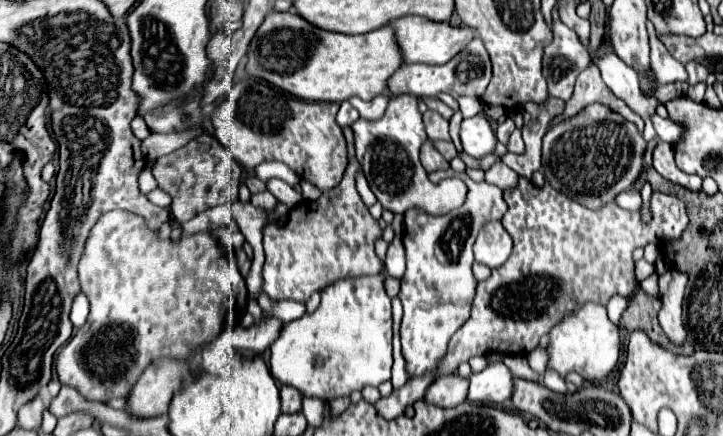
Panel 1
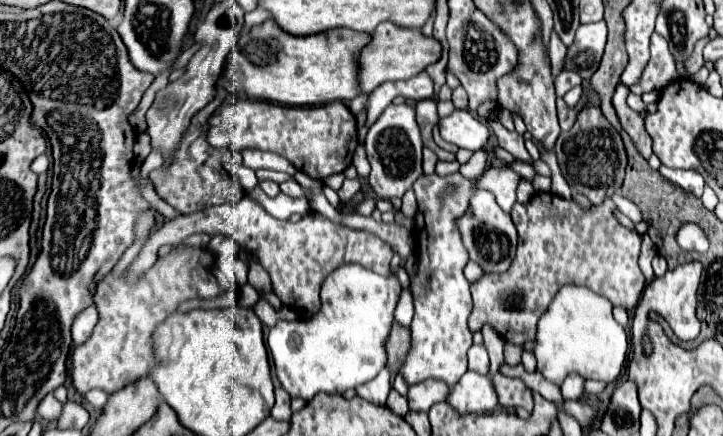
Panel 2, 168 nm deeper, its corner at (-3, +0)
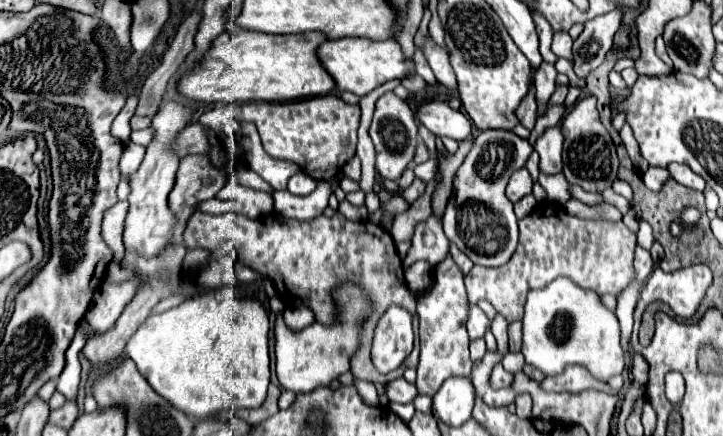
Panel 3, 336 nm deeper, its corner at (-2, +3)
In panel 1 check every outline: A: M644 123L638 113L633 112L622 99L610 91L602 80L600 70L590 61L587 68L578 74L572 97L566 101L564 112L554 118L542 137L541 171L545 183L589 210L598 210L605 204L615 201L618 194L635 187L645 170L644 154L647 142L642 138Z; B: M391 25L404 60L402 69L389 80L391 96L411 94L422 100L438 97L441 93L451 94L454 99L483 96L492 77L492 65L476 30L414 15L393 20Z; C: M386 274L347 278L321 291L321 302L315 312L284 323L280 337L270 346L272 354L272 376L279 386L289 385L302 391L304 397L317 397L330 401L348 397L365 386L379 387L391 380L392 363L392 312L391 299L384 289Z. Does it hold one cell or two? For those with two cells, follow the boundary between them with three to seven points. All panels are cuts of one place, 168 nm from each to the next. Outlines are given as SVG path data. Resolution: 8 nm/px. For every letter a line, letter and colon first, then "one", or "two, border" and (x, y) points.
A: two, border (550, 127), (561, 119), (574, 115), (589, 103), (601, 102), (631, 121), (641, 133)
B: two, border (476, 37), (464, 49), (444, 63), (404, 63)
C: one

